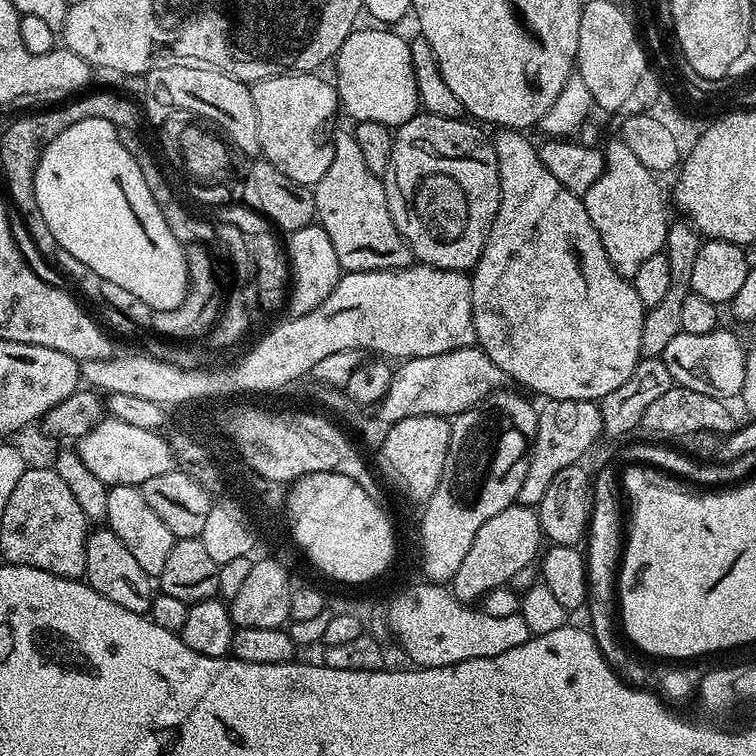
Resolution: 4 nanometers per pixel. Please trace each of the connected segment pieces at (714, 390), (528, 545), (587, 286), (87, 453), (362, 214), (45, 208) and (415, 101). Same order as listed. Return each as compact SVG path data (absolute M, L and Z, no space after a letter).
M727 326L716 328L710 334L679 332L670 338L662 357L666 370L670 370L673 385L725 402L731 401L731 396L739 397L746 376L746 347L745 341L741 340Z
M514 503L502 514L494 514L474 534L474 542L470 542L470 550L466 558L462 558L462 566L452 575L450 590L465 602L476 602L487 592L495 588L503 588L515 581L516 575L523 568L529 567L541 555L542 533L540 530L540 513L535 507L522 503Z
M500 130L495 133L494 147L496 149L496 161L498 162L498 174L500 175L500 205L498 206L498 214L494 218L492 228L488 231L488 237L484 243L484 249L480 255L480 260L476 267L471 269L472 277L472 313L474 314L474 330L476 331L476 344L490 358L490 362L494 362L494 366L498 366L498 370L504 372L505 377L509 381L517 380L521 384L521 389L527 390L529 393L537 392L540 398L549 400L595 400L597 402L604 399L606 394L610 394L610 390L618 390L618 386L622 386L622 382L626 382L626 378L630 378L630 374L635 370L636 365L640 363L642 357L640 355L640 346L642 340L642 326L644 325L644 313L646 311L642 298L638 298L638 294L634 290L631 279L625 278L618 274L618 270L614 270L614 266L610 262L610 258L606 254L606 250L602 246L602 238L598 238L598 230L594 230L594 222L590 222L590 214L586 214L586 206L583 199L576 196L570 190L566 190L562 186L562 182L558 182L558 178L554 178L554 174L550 174L550 170L546 170L546 166L542 166L542 158L538 151L537 145L531 144L527 140L525 133L520 130Z
M111 418L99 420L85 436L75 441L74 448L90 473L107 486L114 484L142 485L146 478L173 471L172 447L159 431L142 430Z
M337 131L333 136L334 162L326 169L326 174L314 186L312 197L316 203L316 220L320 227L330 234L330 243L334 246L334 254L338 254L338 262L344 272L369 272L370 270L390 270L391 268L407 268L414 257L410 246L402 238L398 226L394 226L394 218L390 218L390 210L386 202L386 190L383 179L375 176L362 159L362 149L356 141L355 131Z
M86 118L45 145L34 174L38 209L54 234L57 249L85 264L93 277L130 290L155 310L174 310L188 293L186 248L170 230L160 205L142 178L133 149L128 149L120 136L115 125L107 120Z
M384 26L371 27L357 27L346 38L346 42L342 42L334 57L334 65L336 64L334 87L337 96L340 97L340 108L348 111L353 116L353 121L378 122L382 126L395 130L410 122L410 118L417 116L422 108L418 82L414 78L412 46L407 39L403 40L396 30L389 30Z

